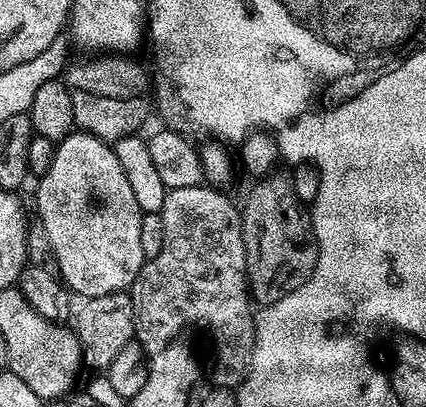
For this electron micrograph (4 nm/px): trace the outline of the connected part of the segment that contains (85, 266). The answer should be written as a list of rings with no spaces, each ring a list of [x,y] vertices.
[[[72,132],[57,142],[52,167],[48,167],[43,177],[37,178],[36,184],[37,220],[48,235],[50,250],[54,252],[53,264],[58,265],[57,272],[66,289],[74,295],[79,293],[82,299],[129,290],[144,264],[140,251],[140,219],[143,212],[132,195],[132,187],[128,187],[128,179],[124,179],[120,159],[116,159],[113,148],[90,133]]]

